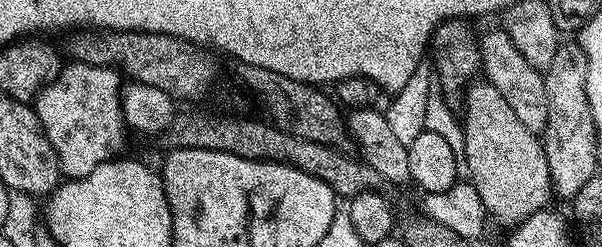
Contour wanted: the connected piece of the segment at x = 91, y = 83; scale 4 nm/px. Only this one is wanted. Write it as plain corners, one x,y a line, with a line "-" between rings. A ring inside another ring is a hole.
70,61
62,65
61,71
51,82
45,83
35,95
35,109
41,127
45,129
51,148
57,153
57,163
61,166
62,175
66,179
82,178
91,172
101,162
112,162
122,153
125,146
125,116
121,111
121,95
123,93
123,78
114,67
88,66
86,62

